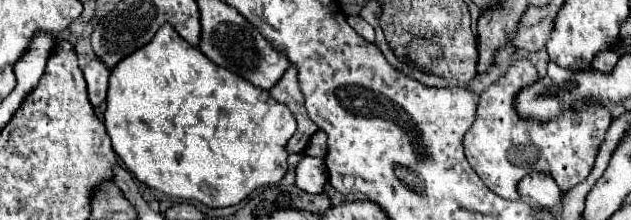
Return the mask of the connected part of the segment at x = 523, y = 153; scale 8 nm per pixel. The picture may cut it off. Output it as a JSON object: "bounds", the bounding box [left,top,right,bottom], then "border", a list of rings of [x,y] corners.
{"bounds":[463,60,611,200],"border":[[[513,60],[507,72],[481,94],[475,122],[463,136],[463,148],[471,168],[491,192],[507,200],[521,198],[517,194],[517,182],[531,172],[549,172],[563,192],[583,182],[595,164],[595,156],[611,124],[611,114],[601,104],[569,108],[547,122],[517,116],[515,96],[525,86],[537,82],[537,78],[537,68],[529,60]]]}

